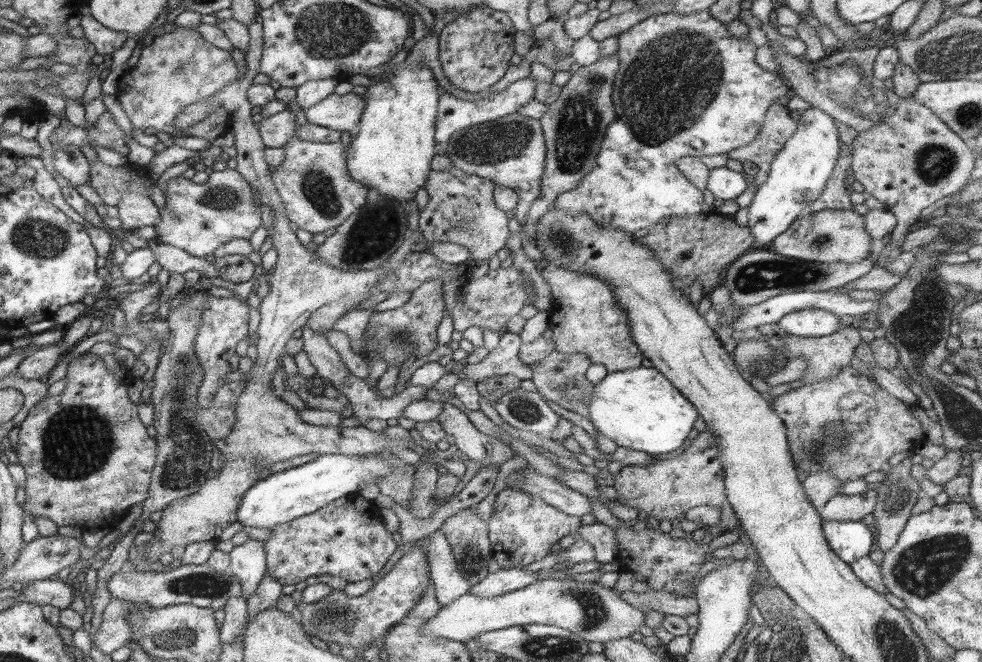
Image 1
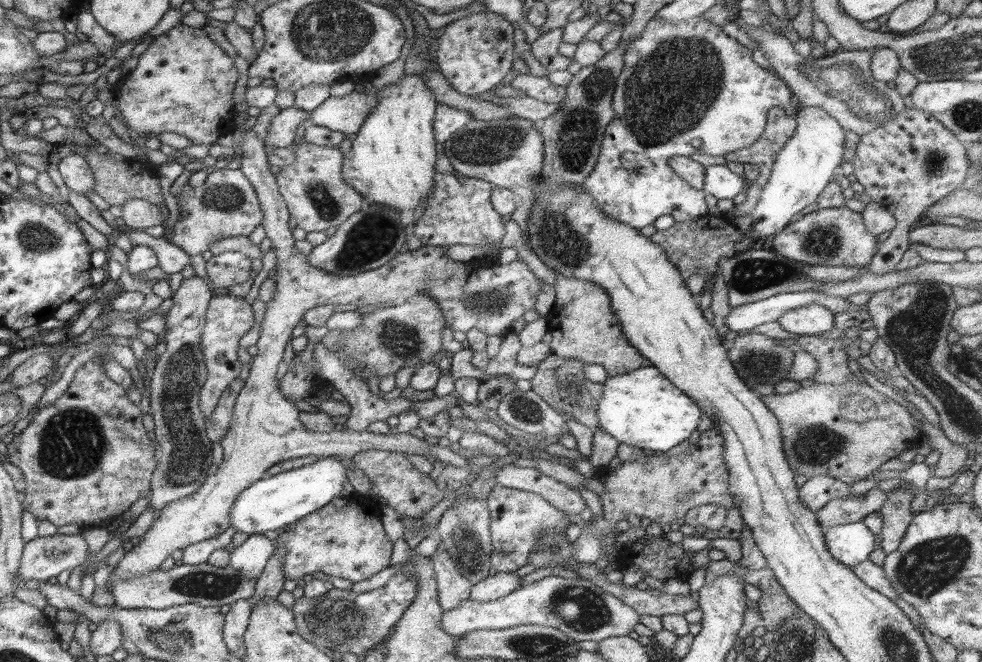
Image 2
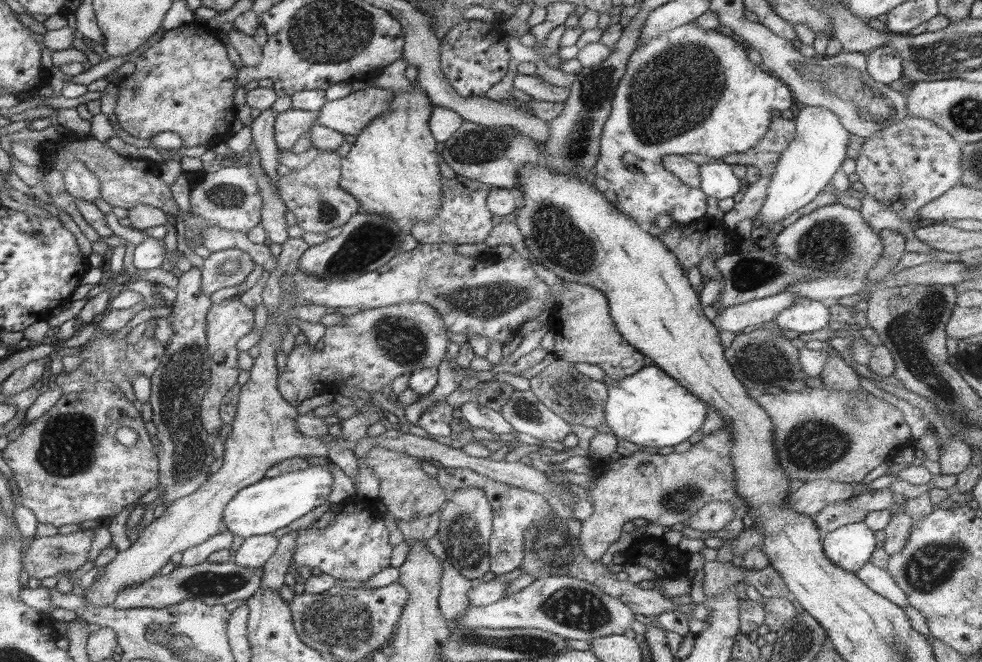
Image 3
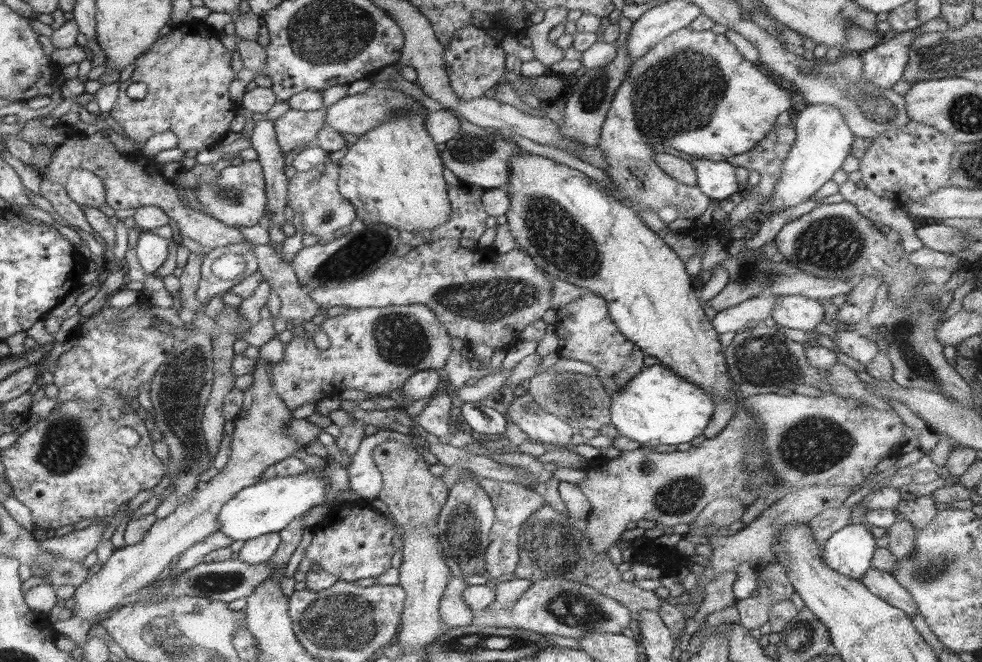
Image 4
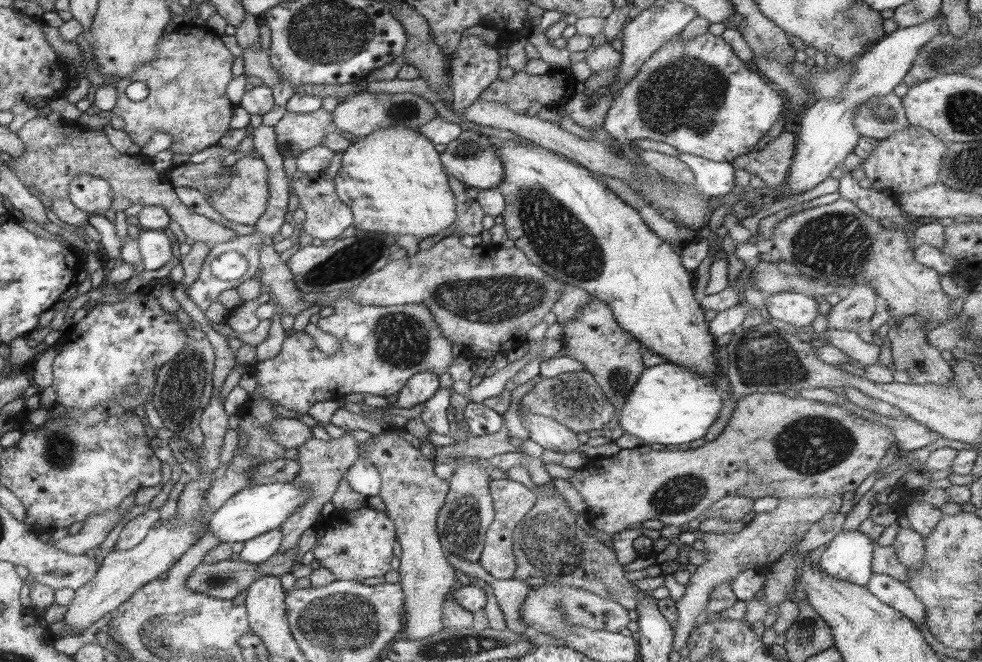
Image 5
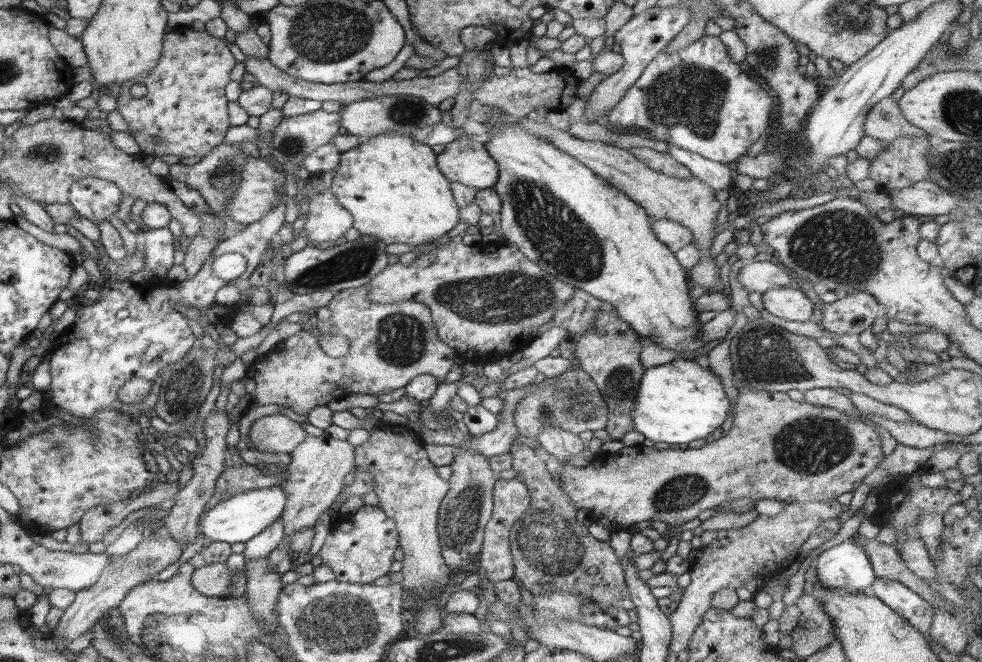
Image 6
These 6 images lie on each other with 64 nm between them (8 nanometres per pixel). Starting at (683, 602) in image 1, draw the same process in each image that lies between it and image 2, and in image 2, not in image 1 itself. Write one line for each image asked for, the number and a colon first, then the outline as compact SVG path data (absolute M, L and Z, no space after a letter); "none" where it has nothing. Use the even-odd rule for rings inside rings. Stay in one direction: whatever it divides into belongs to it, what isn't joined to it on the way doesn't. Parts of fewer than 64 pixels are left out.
2: M575 564L575 572L581 576L581 580L591 580L595 586L603 588L605 592L613 594L627 606L631 606L637 614L651 614L651 616L665 616L665 614L679 614L685 616L691 610L697 610L699 604L689 598L689 596L669 596L665 592L647 588L647 590L637 590L637 588L627 588L623 584L609 584L605 582L605 574L595 570L591 564Z

